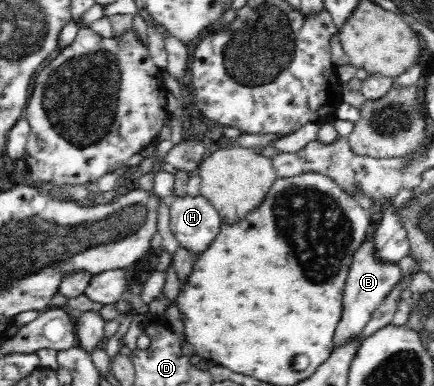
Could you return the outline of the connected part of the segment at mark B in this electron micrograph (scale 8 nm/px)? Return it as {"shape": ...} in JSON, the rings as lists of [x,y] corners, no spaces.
{"shape":[[[372,237],[353,253],[353,262],[350,266],[345,288],[343,291],[343,311],[341,321],[334,332],[333,353],[338,347],[344,347],[356,339],[362,338],[368,321],[378,306],[388,297],[392,288],[401,281],[403,274],[398,264],[382,264],[372,256]]]}

